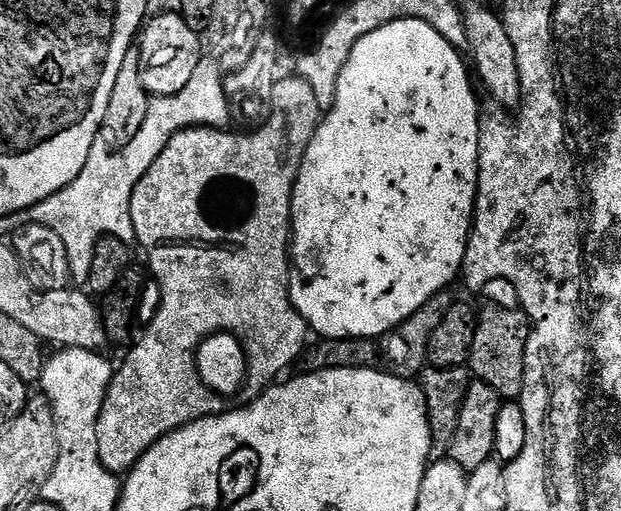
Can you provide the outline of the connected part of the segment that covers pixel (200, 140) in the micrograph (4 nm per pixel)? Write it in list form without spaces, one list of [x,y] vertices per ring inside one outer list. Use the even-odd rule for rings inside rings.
[[[290,76],[290,78],[278,77],[273,83],[273,101],[267,117],[256,128],[248,132],[232,134],[229,128],[214,128],[211,126],[196,126],[190,130],[184,130],[176,134],[163,148],[159,160],[151,164],[147,176],[135,184],[135,192],[131,196],[131,224],[135,228],[137,237],[136,245],[145,249],[145,258],[149,261],[149,270],[161,289],[161,307],[157,315],[149,322],[145,335],[136,339],[137,347],[125,358],[125,363],[116,367],[113,375],[113,383],[109,385],[109,391],[105,397],[105,403],[101,409],[101,415],[97,421],[97,443],[99,444],[99,460],[103,468],[107,468],[118,476],[128,475],[137,461],[143,457],[163,436],[183,428],[200,418],[210,418],[216,414],[225,414],[228,410],[240,408],[253,402],[261,393],[278,381],[277,378],[293,361],[302,357],[306,349],[305,334],[310,333],[309,323],[304,316],[293,307],[293,301],[289,295],[289,271],[291,269],[291,223],[293,220],[293,185],[299,176],[299,168],[303,164],[303,156],[307,152],[307,144],[315,136],[318,126],[321,124],[323,111],[319,100],[315,100],[315,88],[307,84],[307,80]],[[212,334],[230,334],[241,345],[241,362],[245,365],[245,371],[238,376],[237,382],[221,382],[217,373],[225,374],[229,370],[229,362],[221,358],[216,362],[209,358],[205,350],[201,350],[205,338]]]

